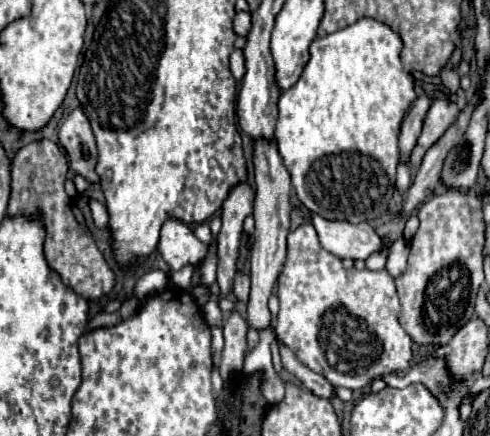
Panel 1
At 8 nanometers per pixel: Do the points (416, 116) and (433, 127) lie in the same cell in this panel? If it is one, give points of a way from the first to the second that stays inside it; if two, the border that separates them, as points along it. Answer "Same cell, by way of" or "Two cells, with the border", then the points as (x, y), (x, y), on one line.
Two cells, with the border (409, 162), (410, 154), (417, 144), (425, 117), (434, 98)

